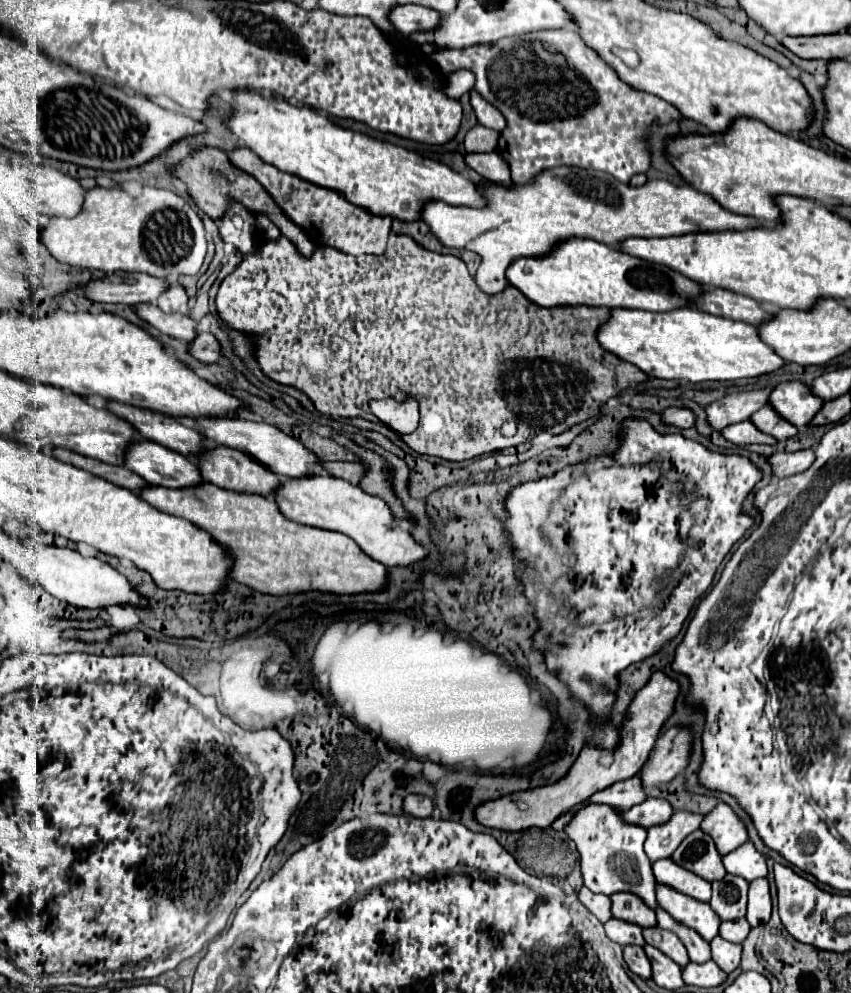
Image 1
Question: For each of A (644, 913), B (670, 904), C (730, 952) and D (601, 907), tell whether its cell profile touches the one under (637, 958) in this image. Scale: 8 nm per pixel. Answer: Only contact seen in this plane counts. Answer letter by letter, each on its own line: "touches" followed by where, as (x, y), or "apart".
A: apart
B: apart
C: apart
D: apart

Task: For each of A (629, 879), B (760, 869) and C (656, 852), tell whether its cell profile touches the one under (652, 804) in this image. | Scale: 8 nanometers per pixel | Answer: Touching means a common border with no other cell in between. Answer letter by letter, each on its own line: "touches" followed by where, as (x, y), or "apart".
A: touches (631, 823)
B: apart
C: touches (662, 822)

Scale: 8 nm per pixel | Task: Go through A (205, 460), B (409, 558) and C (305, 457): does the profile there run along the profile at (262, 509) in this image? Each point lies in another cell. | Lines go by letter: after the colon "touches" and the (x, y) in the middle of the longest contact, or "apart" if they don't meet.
A: touches (237, 491)
B: touches (331, 531)
C: apart

